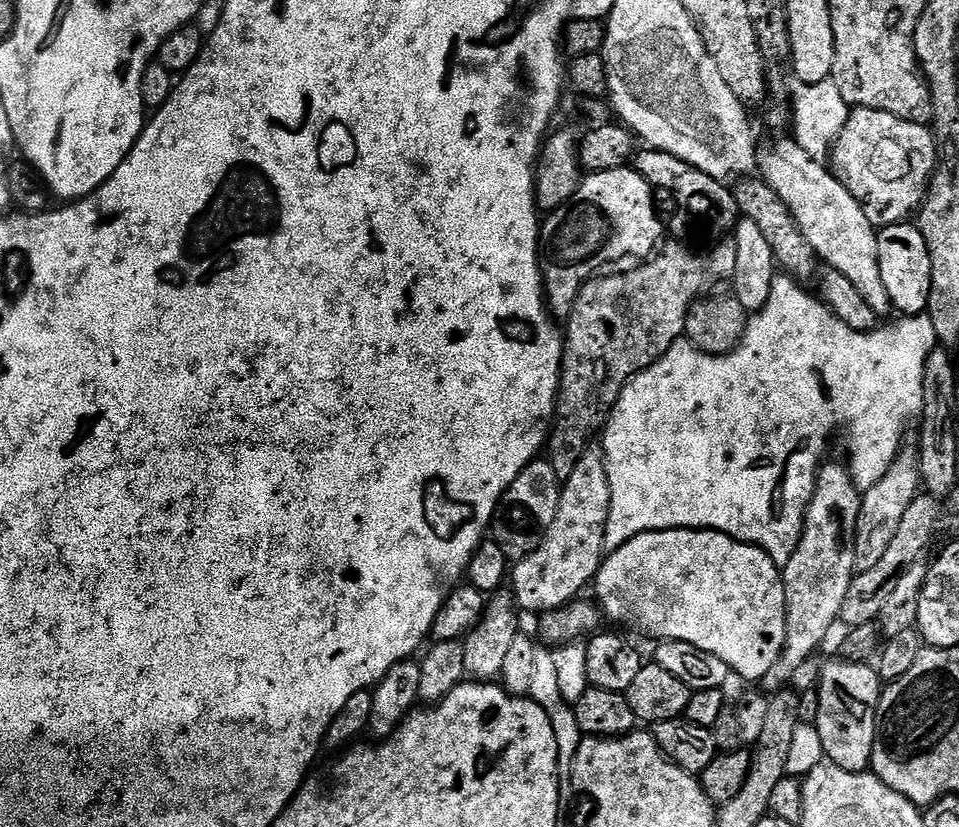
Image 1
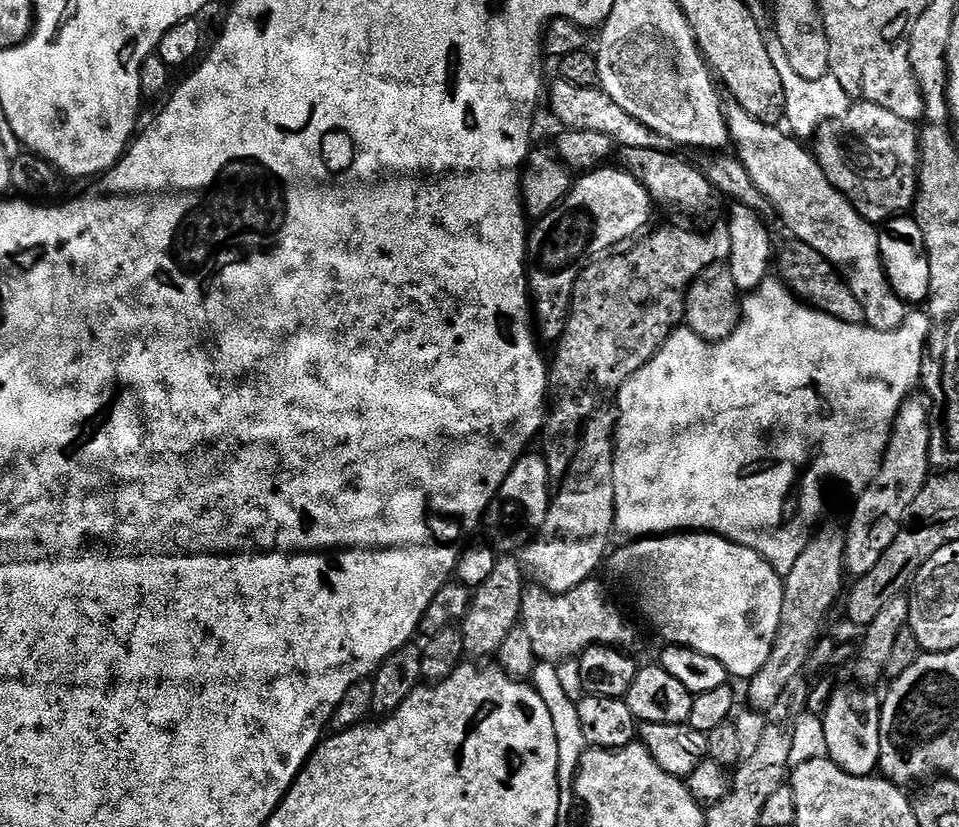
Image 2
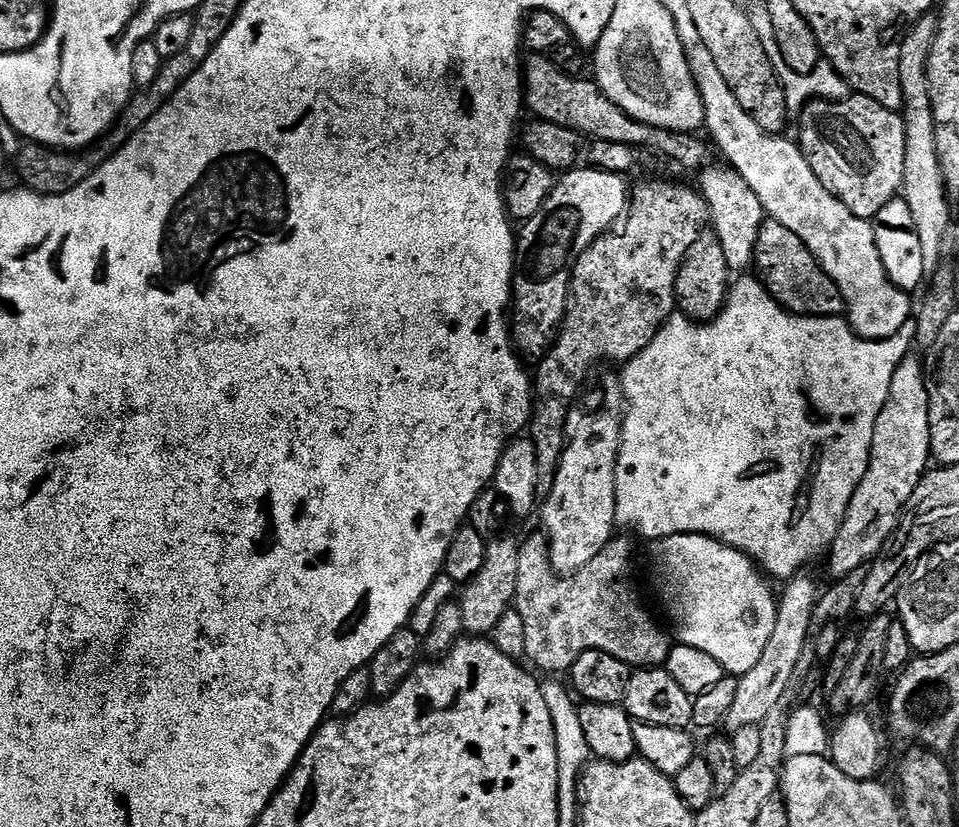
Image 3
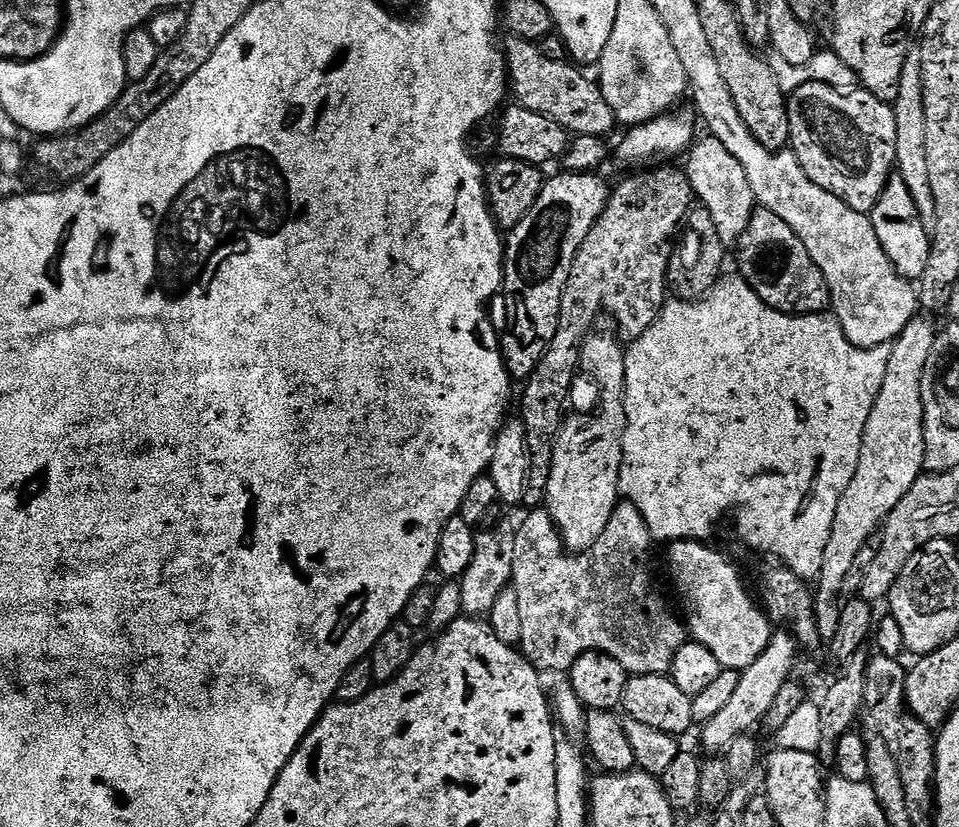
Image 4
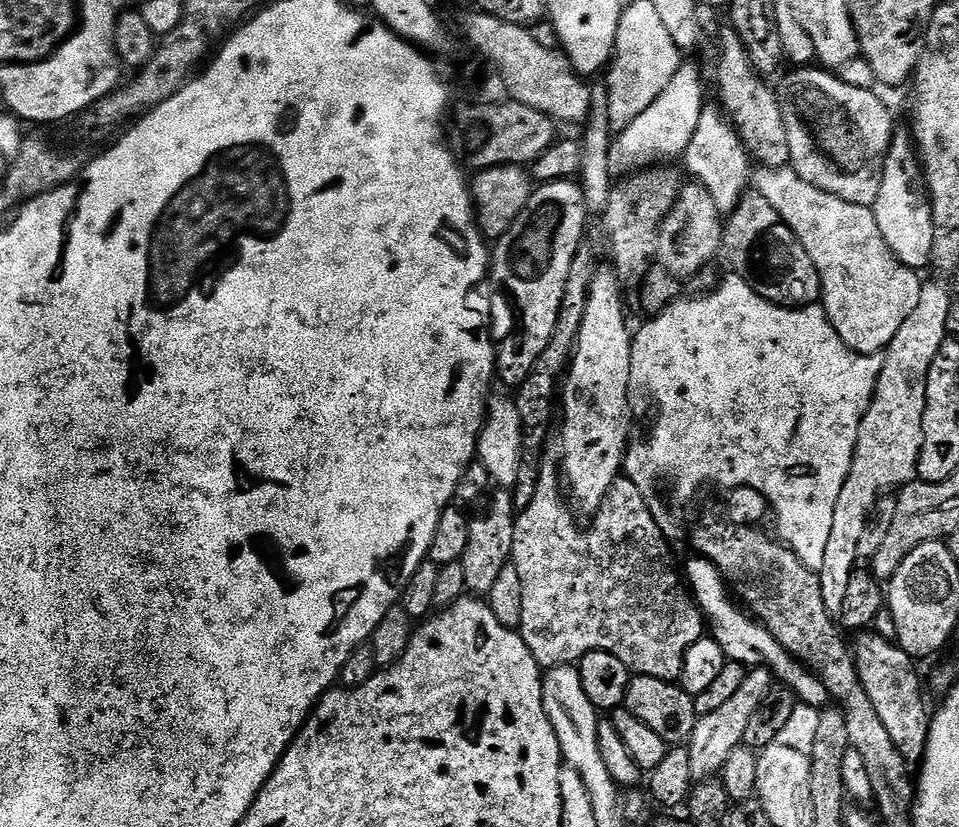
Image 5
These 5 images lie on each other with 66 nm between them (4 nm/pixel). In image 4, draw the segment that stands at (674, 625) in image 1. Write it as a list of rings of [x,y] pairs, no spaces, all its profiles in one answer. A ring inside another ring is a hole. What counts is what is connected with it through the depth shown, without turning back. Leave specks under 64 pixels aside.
[[[699,540],[675,541],[669,547],[672,549],[668,552],[668,572],[676,579],[676,592],[684,603],[683,615],[691,639],[706,646],[718,658],[721,669],[743,670],[766,650],[774,628],[753,593],[748,593],[739,570],[722,553],[708,546]]]

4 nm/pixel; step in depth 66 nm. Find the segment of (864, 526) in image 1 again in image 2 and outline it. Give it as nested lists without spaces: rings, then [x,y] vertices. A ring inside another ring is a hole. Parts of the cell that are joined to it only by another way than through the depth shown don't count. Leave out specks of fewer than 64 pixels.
[[[905,399],[895,414],[876,477],[855,497],[856,505],[846,523],[844,537],[844,567],[849,573],[863,574],[878,566],[884,549],[892,545],[900,533],[909,504],[924,488],[924,481],[929,479],[928,444],[934,432],[928,429],[927,406],[912,399]]]

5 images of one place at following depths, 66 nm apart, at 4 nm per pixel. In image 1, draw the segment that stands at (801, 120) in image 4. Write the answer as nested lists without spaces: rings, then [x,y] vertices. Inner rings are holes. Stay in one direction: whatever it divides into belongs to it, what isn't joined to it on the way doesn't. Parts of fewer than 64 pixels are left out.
[[[857,108],[849,115],[848,121],[842,126],[842,132],[834,142],[830,171],[838,182],[842,182],[842,186],[846,186],[846,190],[850,190],[872,227],[879,230],[888,228],[891,224],[905,223],[911,217],[908,215],[911,212],[913,215],[919,209],[928,191],[928,181],[936,170],[937,159],[936,140],[931,127],[912,124],[894,114]]]

